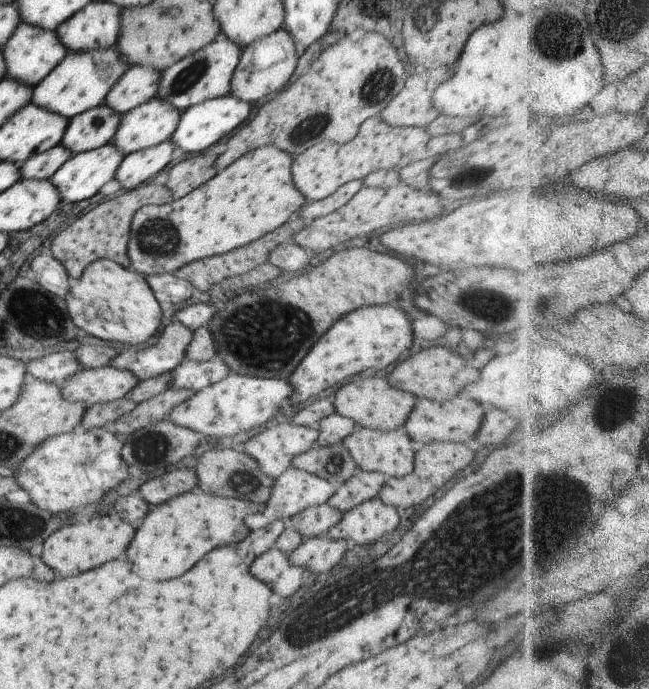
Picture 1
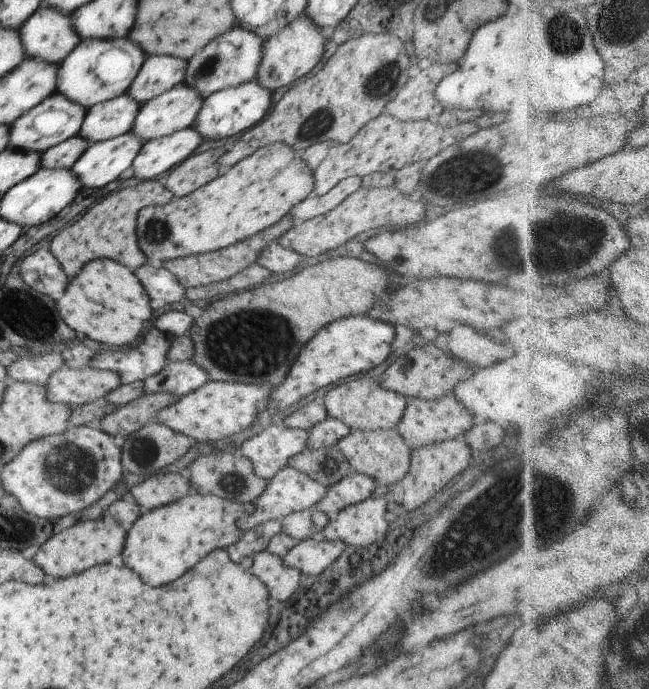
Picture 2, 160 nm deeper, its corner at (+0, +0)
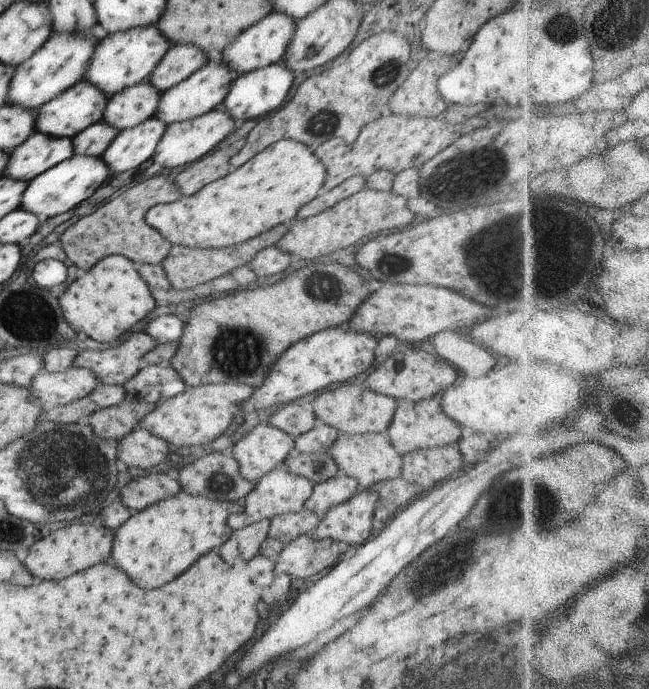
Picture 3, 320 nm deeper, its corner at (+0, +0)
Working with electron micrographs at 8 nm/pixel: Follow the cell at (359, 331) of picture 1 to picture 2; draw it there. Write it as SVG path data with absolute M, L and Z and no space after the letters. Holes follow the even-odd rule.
M352 316L332 322L330 326L322 328L300 352L296 362L290 367L282 384L272 387L269 394L269 404L272 408L283 409L298 402L301 398L339 384L352 376L359 376L360 372L368 372L370 368L384 363L391 353L391 344L395 338L395 328L390 323L373 319L371 316Z

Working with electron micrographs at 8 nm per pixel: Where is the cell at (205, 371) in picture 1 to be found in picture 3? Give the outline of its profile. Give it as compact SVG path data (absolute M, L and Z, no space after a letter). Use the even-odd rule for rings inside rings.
M171 363L162 367L144 365L122 386L127 398L146 401L153 405L168 400L187 388L184 379L174 370Z

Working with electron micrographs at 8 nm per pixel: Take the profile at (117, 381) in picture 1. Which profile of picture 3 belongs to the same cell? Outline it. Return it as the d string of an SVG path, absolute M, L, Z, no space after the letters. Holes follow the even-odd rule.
M68 367L61 373L41 370L28 388L29 398L45 412L84 397L88 398L97 384L95 374L82 367Z

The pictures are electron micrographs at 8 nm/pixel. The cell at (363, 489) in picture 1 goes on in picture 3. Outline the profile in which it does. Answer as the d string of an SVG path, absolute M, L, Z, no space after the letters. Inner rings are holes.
M340 473L313 484L312 494L304 502L303 508L322 518L331 506L352 498L357 492L357 482Z

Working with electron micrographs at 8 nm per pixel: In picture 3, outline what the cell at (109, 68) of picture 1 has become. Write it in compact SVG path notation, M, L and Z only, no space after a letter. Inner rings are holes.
M156 26L136 27L112 34L101 33L84 80L90 81L111 97L139 82L148 82L153 70L172 47Z

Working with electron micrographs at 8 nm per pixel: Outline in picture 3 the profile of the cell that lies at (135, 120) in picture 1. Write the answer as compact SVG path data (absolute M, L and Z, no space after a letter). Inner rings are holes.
M212 55L202 68L199 68L194 74L161 94L154 117L162 119L166 124L171 125L172 123L196 118L209 110L222 106L235 77L236 74L231 74L231 68L226 61L223 61L219 55Z

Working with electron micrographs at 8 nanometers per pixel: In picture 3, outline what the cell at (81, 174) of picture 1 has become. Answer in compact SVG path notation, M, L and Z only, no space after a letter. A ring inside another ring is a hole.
M154 116L136 126L121 130L102 158L114 174L138 168L152 158L168 124Z

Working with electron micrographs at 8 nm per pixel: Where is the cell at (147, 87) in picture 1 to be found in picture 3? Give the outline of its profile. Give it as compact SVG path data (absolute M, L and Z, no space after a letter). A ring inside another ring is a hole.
M196 45L173 46L153 70L148 82L163 93L202 68L210 57Z

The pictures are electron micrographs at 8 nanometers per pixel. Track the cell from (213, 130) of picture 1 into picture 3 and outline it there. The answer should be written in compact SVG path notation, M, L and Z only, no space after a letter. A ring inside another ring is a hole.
M272 63L264 68L241 74L235 77L223 106L231 112L237 122L242 123L251 118L260 119L282 106L296 76L295 72L286 63Z

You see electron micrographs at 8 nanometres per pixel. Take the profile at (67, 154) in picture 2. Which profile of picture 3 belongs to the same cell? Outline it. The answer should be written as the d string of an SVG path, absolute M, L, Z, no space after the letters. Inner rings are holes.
M106 121L94 123L86 130L73 136L75 154L102 157L118 133L119 130Z

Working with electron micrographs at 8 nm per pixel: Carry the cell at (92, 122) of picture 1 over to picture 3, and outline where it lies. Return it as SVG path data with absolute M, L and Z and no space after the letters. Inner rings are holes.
M139 82L109 97L103 120L121 130L136 126L154 116L160 92L150 82Z

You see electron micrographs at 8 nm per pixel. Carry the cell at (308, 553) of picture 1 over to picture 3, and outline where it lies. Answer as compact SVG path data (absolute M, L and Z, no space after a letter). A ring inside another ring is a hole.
M311 534L300 535L285 544L274 560L276 576L292 576L300 580L316 576L332 568L340 560L340 544L332 539L315 539Z

